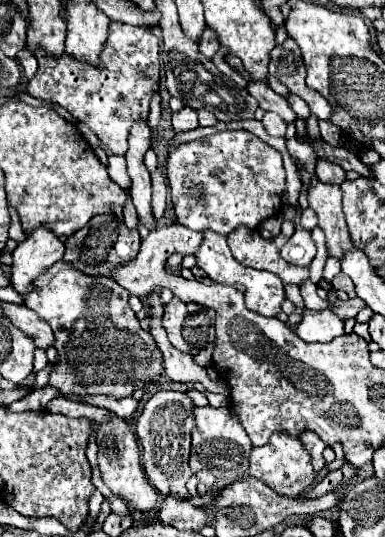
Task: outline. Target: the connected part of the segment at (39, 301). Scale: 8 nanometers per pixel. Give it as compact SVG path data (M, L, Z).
M57 261L53 267L45 269L35 281L33 291L25 293L23 297L29 309L33 309L41 319L45 319L55 333L55 349L59 353L59 363L53 365L53 373L49 385L61 389L65 395L79 393L79 395L113 395L113 397L127 397L133 395L135 389L147 387L151 379L163 369L163 357L153 337L139 327L135 311L129 307L129 293L119 283L105 275L85 275L73 265L65 261Z

